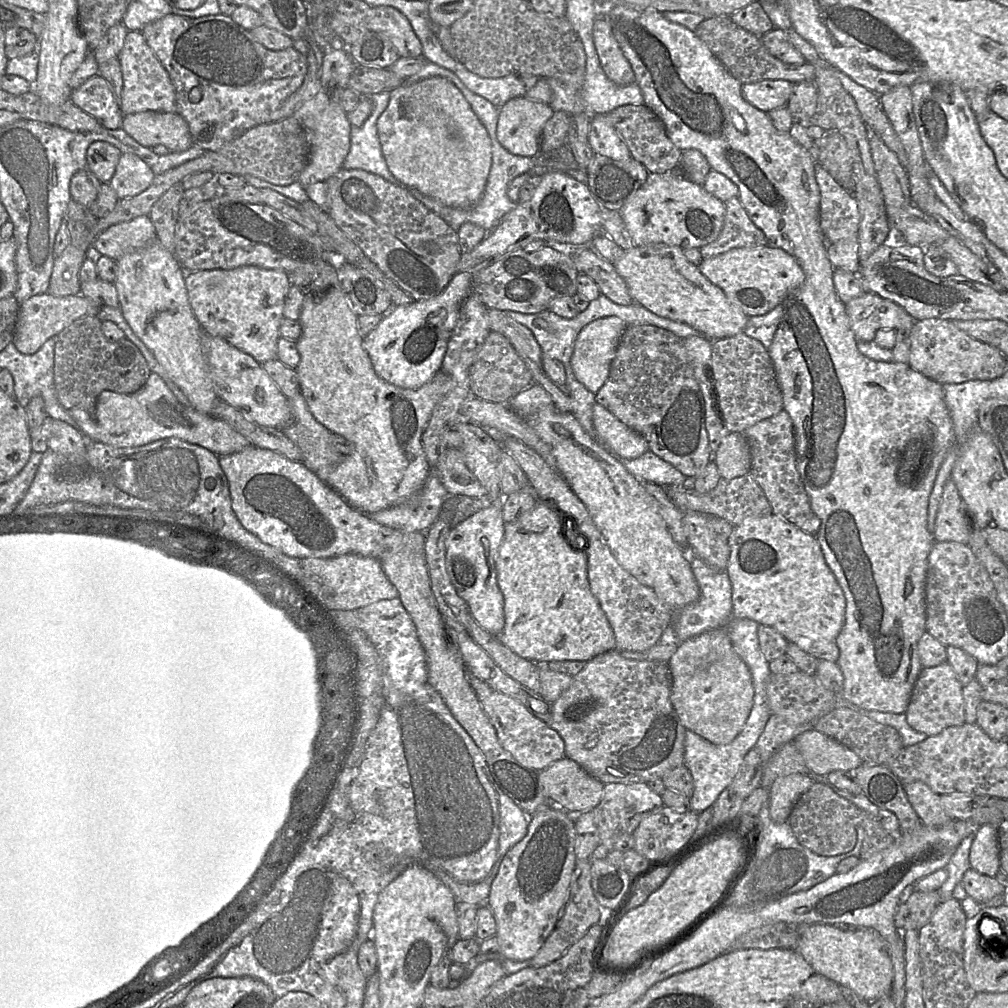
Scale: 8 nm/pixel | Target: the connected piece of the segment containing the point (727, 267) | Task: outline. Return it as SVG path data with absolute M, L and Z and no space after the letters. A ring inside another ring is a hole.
M769 245L732 248L717 256L702 259L698 269L748 317L768 313L782 303L790 290L801 286L805 279L795 257Z

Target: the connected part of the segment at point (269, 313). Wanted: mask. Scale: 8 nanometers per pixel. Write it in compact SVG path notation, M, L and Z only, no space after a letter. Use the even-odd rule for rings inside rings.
M242 266L232 270L184 272L184 277L190 306L206 334L224 339L230 345L252 356L261 365L277 358L277 342L280 338L280 324L284 318L284 302L291 286L284 271Z

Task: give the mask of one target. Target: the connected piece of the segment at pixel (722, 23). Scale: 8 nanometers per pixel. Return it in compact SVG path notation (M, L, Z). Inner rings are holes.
M708 18L701 22L693 32L728 72L742 84L763 80L787 80L793 84L814 81L815 69L813 65L806 62L803 65L783 63L768 52L760 40L761 37L735 26L730 20Z

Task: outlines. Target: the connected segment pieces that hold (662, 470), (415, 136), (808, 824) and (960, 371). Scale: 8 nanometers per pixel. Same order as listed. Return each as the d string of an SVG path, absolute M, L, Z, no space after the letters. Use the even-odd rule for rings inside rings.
M601 442L599 443L603 445L611 454L612 456L617 459L625 468L626 470L637 478L640 481L646 481L654 484L658 484L660 486L682 486L685 487L685 480L686 477L682 475L676 468L674 468L669 463L663 461L661 458L656 456L653 452L647 451L642 456L635 458L635 459L625 459L608 449L604 444Z
M434 76L404 82L392 90L388 106L378 118L377 132L388 169L402 184L448 207L469 209L479 202L492 164L491 140L484 125L451 81Z
M817 781L799 798L786 822L798 842L820 856L837 856L851 851L857 841L858 825L864 829L859 856L861 860L884 850L896 839L883 829L877 817L861 810L849 800L837 795L826 784Z
M931 318L914 321L908 364L925 377L943 385L996 379L1005 373L1007 359L996 347L967 335L953 321Z

